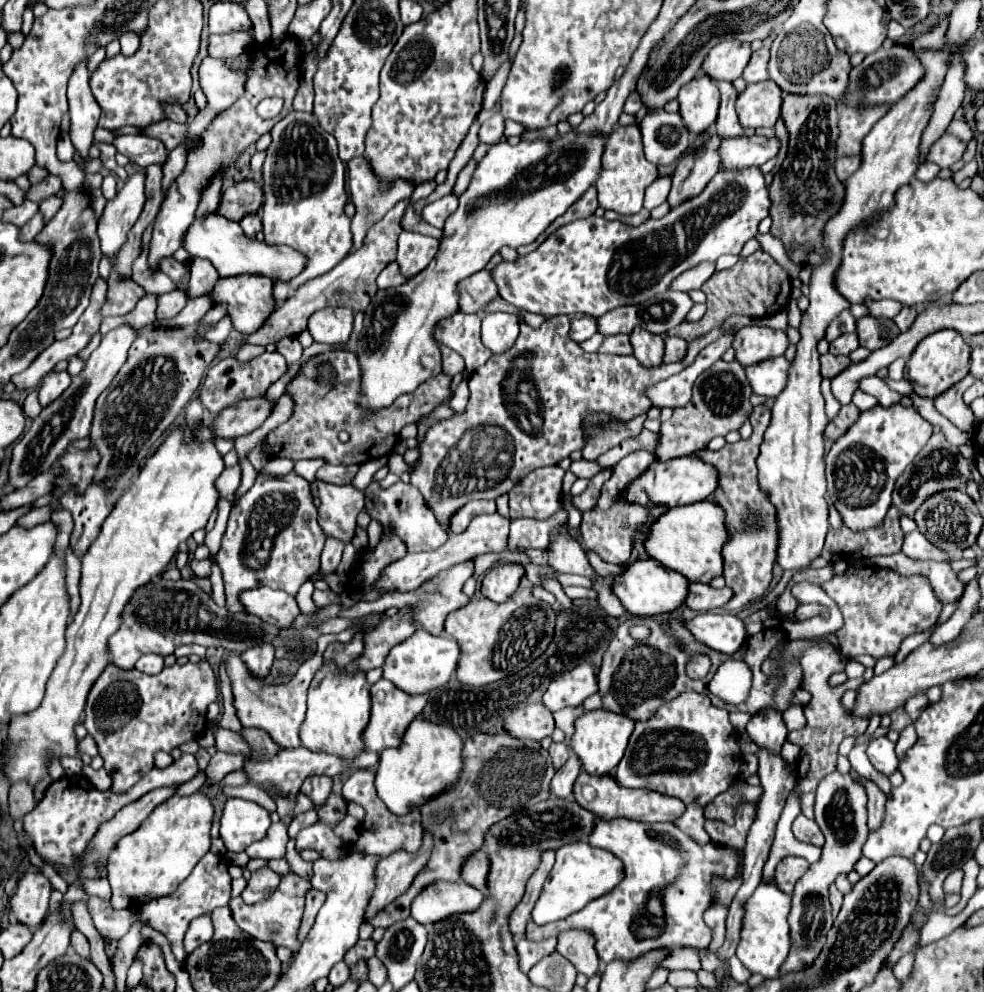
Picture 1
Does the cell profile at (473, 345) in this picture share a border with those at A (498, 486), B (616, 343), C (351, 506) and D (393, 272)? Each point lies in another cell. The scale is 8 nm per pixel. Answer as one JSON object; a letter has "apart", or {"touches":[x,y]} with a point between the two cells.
{"A":{"touches":[482,364]},"B":"apart","C":"apart","D":"apart"}

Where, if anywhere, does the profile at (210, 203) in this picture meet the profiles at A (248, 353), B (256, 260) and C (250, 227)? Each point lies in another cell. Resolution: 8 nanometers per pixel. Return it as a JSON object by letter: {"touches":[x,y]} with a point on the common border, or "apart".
{"A":"apart","B":{"touches":[206,216]},"C":"apart"}

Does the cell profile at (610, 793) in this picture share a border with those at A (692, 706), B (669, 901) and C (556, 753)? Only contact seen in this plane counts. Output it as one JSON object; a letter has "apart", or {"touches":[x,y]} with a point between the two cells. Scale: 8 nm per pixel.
{"A":{"touches":[650,790]},"B":{"touches":[634,820]},"C":"apart"}

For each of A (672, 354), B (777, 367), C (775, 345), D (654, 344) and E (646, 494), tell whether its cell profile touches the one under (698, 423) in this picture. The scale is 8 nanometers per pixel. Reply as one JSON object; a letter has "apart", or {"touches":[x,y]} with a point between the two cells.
{"A":"apart","B":{"touches":[748,380]},"C":{"touches":[739,364]},"D":"apart","E":{"touches":[675,458]}}

